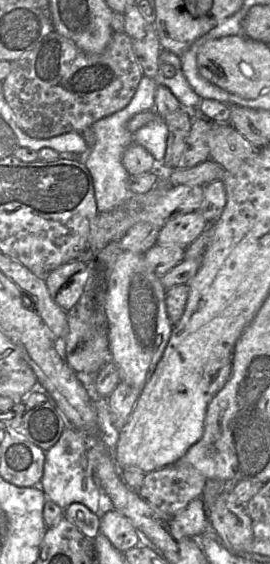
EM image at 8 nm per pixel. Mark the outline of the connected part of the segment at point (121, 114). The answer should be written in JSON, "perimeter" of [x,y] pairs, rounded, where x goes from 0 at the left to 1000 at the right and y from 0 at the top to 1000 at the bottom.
{"perimeter":[[[530,133],[500,168],[459,193],[341,220],[356,254],[341,262],[330,262],[333,266],[322,266],[322,273],[289,273],[293,287],[315,289],[315,296],[337,309],[367,378],[422,372],[459,360],[481,346],[500,344],[478,340],[478,309],[452,289],[463,266],[493,254],[489,236],[470,229],[470,218],[504,202],[570,195],[581,151],[581,142]]]}

